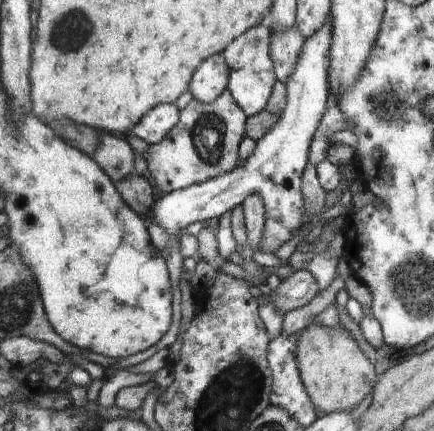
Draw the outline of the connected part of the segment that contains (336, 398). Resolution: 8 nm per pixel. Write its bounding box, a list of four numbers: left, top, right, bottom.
[297,322,376,414]

